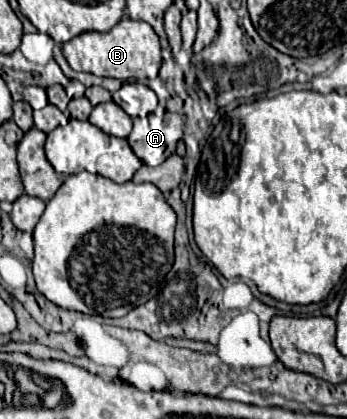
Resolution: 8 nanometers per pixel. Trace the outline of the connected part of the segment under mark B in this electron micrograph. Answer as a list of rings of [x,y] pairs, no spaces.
[[[123,18],[107,34],[83,32],[63,44],[63,56],[75,72],[91,72],[95,76],[109,76],[119,80],[147,80],[159,72],[161,44],[159,36],[147,22]]]

